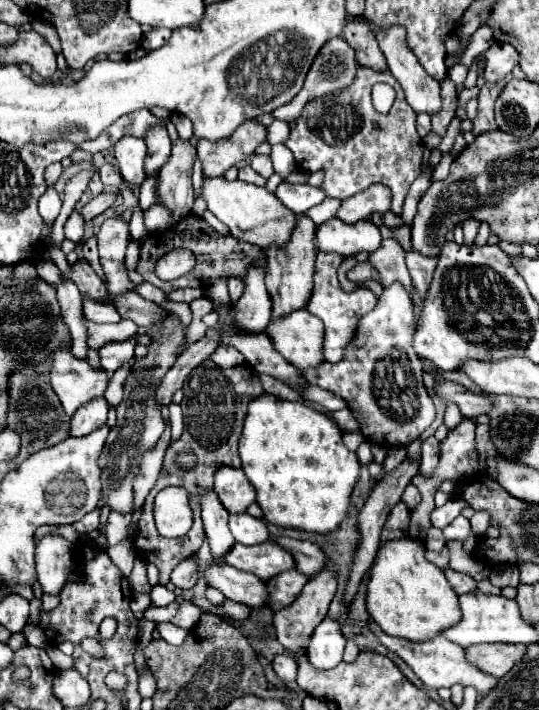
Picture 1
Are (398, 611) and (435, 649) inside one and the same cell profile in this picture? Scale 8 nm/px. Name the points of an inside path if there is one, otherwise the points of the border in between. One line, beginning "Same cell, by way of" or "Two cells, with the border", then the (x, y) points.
Two cells, with the border (371, 619), (374, 620), (377, 627), (384, 634), (393, 636), (395, 639), (409, 640), (413, 643), (426, 643), (442, 635)

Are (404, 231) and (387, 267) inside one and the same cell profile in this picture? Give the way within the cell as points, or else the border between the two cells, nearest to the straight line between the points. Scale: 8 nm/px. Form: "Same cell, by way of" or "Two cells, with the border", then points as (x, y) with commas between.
Two cells, with the border (383, 239), (393, 238), (394, 240), (396, 240), (396, 242), (398, 242), (398, 244), (400, 244), (400, 246), (402, 246), (402, 248), (406, 252)

